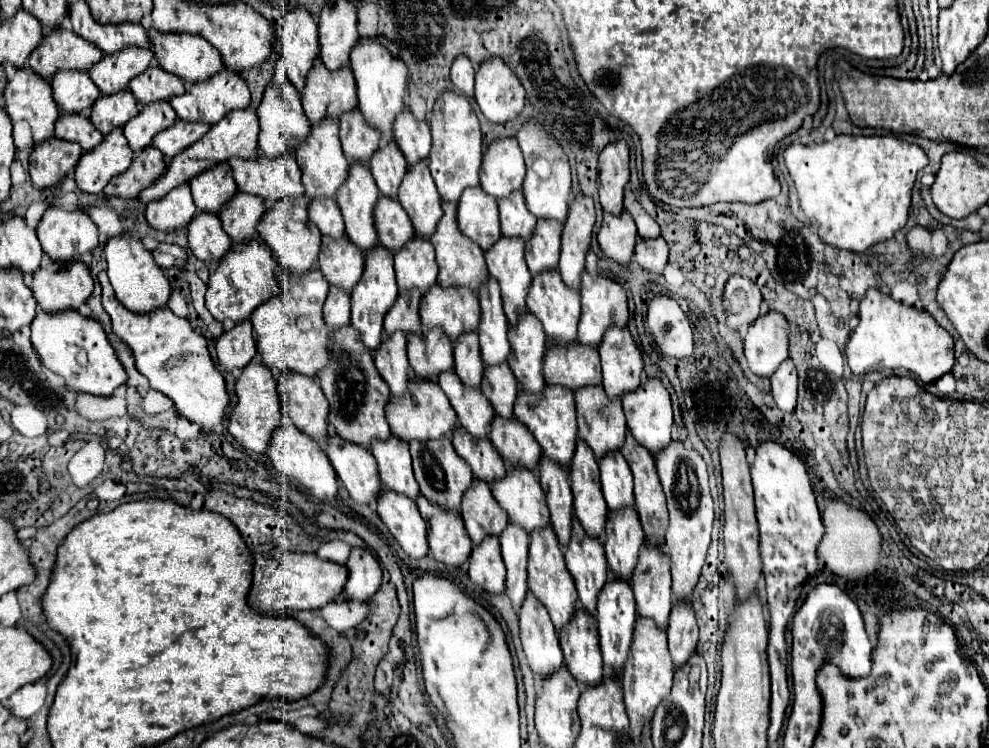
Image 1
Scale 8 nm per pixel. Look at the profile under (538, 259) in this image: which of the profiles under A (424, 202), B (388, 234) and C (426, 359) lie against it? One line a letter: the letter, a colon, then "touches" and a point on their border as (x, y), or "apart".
A: apart
B: apart
C: apart

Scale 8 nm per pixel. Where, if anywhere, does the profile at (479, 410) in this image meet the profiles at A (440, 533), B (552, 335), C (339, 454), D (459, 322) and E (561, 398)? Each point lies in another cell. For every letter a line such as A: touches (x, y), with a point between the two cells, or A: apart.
A: apart
B: apart
C: apart
D: apart
E: apart

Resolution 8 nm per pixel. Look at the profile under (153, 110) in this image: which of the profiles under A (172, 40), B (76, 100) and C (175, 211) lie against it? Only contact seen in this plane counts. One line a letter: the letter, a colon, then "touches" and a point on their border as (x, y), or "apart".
A: apart
B: apart
C: apart

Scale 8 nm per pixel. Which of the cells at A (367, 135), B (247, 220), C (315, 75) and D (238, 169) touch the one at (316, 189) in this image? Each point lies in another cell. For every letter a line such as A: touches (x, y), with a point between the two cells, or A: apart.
A: touches (340, 144)
B: apart
C: touches (324, 119)
D: touches (300, 174)

